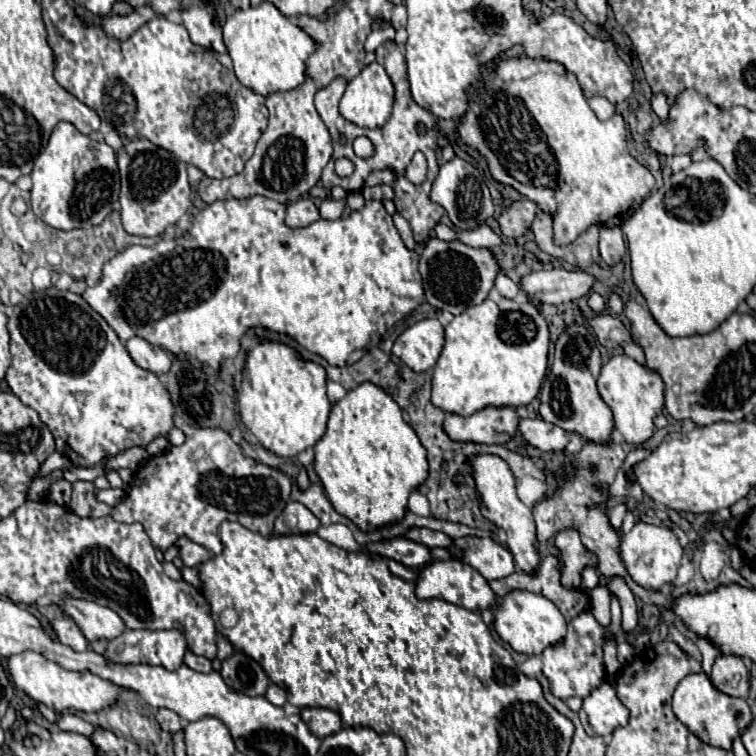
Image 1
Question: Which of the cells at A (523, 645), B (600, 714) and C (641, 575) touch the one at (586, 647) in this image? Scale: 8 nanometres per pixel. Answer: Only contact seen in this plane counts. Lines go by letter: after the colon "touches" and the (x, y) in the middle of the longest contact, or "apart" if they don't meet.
A: touches (556, 642)
B: touches (595, 689)
C: apart

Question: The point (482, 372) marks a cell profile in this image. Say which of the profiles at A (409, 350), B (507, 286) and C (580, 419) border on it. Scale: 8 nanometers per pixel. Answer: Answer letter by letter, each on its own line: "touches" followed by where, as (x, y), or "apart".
A: touches (441, 349)
B: touches (510, 298)
C: touches (546, 370)

